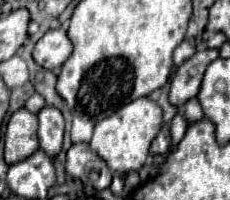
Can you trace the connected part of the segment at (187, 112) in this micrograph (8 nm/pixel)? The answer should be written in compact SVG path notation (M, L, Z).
M190 99L186 101L182 107L178 107L178 113L188 121L188 123L194 123L194 121L200 121L204 117L202 113L202 107L198 103L198 99Z

